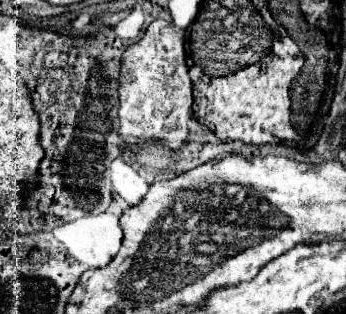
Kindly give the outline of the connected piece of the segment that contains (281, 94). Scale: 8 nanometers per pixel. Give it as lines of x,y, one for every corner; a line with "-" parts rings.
283,33
281,39
273,39
273,49
261,63
243,67
227,77
215,77
219,79
219,89
213,89
213,95
193,95
193,115
207,125
219,141
243,141
249,145
297,143
301,137
291,123
291,85
303,73
303,65
303,51

